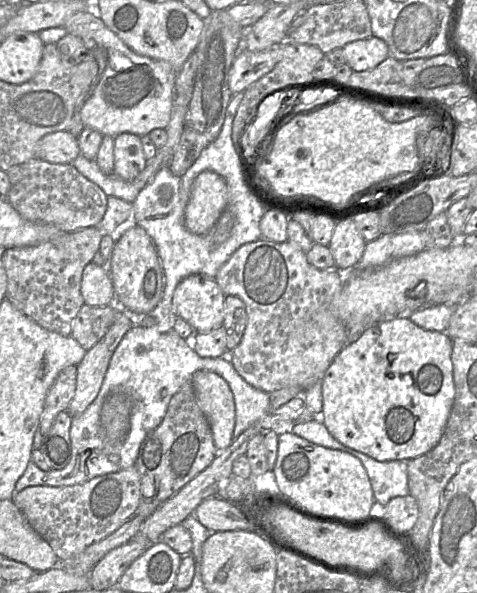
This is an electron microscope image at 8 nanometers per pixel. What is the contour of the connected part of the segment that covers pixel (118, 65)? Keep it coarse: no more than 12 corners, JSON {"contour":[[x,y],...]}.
{"contour":[[106,26],[82,39],[106,52],[80,111],[111,137],[165,129],[177,72]]}

